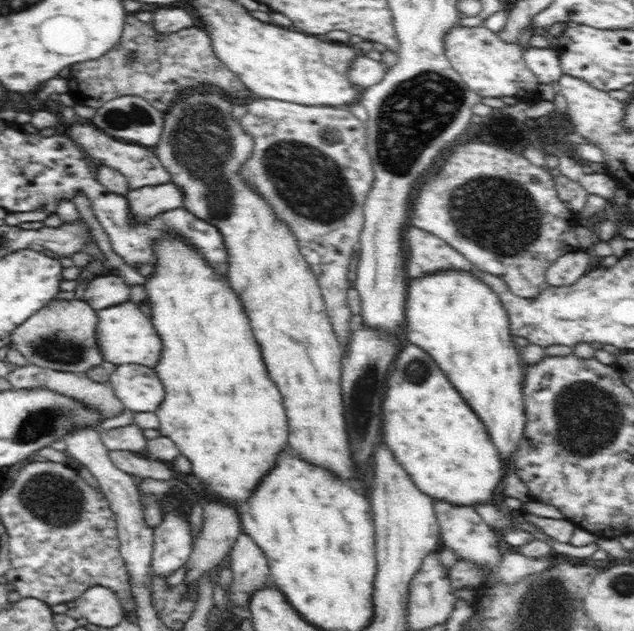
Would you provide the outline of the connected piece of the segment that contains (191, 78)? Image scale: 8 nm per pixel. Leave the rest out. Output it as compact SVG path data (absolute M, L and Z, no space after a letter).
M130 18L125 24L122 40L117 42L114 50L106 52L102 60L90 60L90 64L76 64L72 68L72 74L67 79L70 82L70 96L74 96L74 100L98 109L115 98L136 96L147 100L158 110L166 110L182 90L208 84L222 88L232 98L250 96L252 100L255 99L234 72L212 54L210 40L203 28L188 27L172 32L172 36L160 38L160 34L164 33L154 32L154 28L144 22Z

